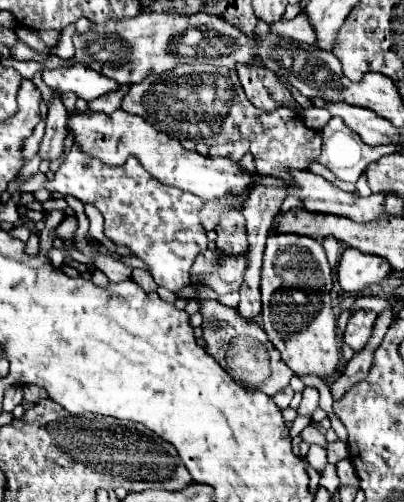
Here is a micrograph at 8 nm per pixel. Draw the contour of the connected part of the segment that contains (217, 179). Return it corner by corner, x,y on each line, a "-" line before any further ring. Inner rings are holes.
85,111
85,113
69,113
67,117
67,133
73,135
73,145
77,145
81,149
81,153
85,153
87,157
95,157
105,165
117,167
123,165
127,161
127,157
135,155
143,167
153,175
159,177
159,181
175,185
183,191
195,193
197,197
201,197
203,201
211,201
211,199
219,199
219,201
227,201
227,193
235,193
237,197
237,209
243,203
243,199
247,197
245,187
251,185
251,177
239,167
239,163
227,159
227,157
203,157
197,151
187,151
181,147
181,143
173,137
169,137
167,133
159,133
155,129
151,129
151,125
147,125
143,121
143,117
125,113
125,111
115,111
111,115
105,113
95,113
95,111

